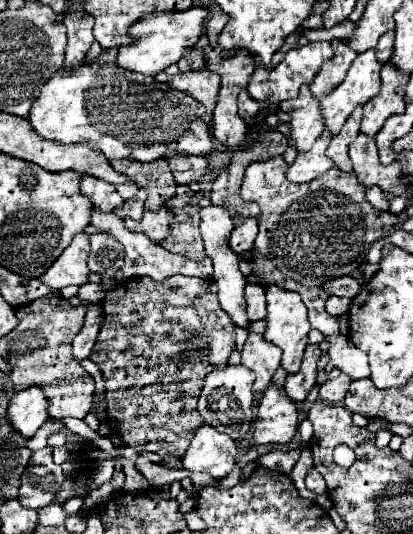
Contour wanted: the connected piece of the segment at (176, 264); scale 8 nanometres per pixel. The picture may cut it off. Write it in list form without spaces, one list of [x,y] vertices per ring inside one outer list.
[[[93,209],[91,213],[91,225],[103,233],[109,233],[111,237],[115,237],[123,247],[125,247],[125,265],[119,269],[119,273],[115,273],[115,281],[121,283],[121,281],[127,281],[127,279],[133,279],[133,277],[143,277],[143,275],[149,275],[157,281],[163,281],[171,275],[191,275],[191,277],[205,277],[209,279],[213,275],[213,267],[211,267],[211,259],[203,259],[203,261],[191,261],[183,255],[175,255],[175,253],[169,253],[167,249],[155,245],[153,241],[149,241],[143,233],[133,233],[129,229],[123,227],[123,219],[117,217],[115,213],[97,213],[97,209]]]

